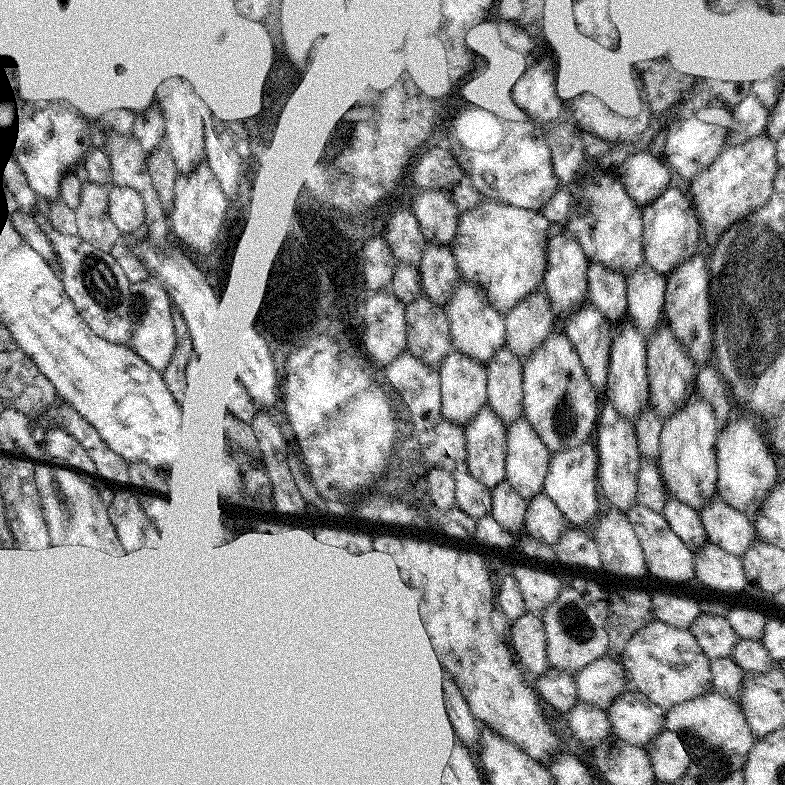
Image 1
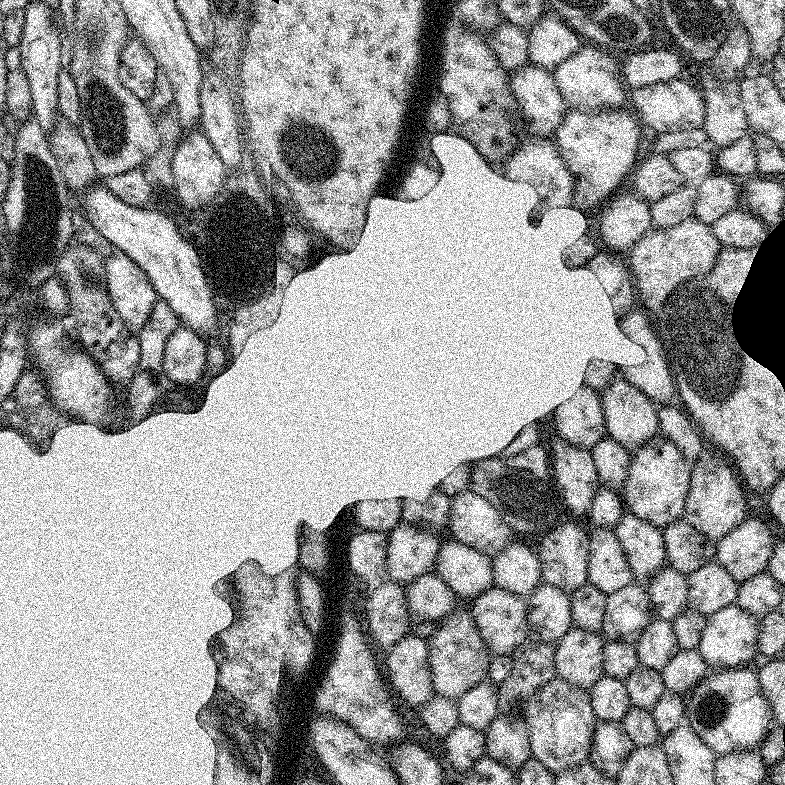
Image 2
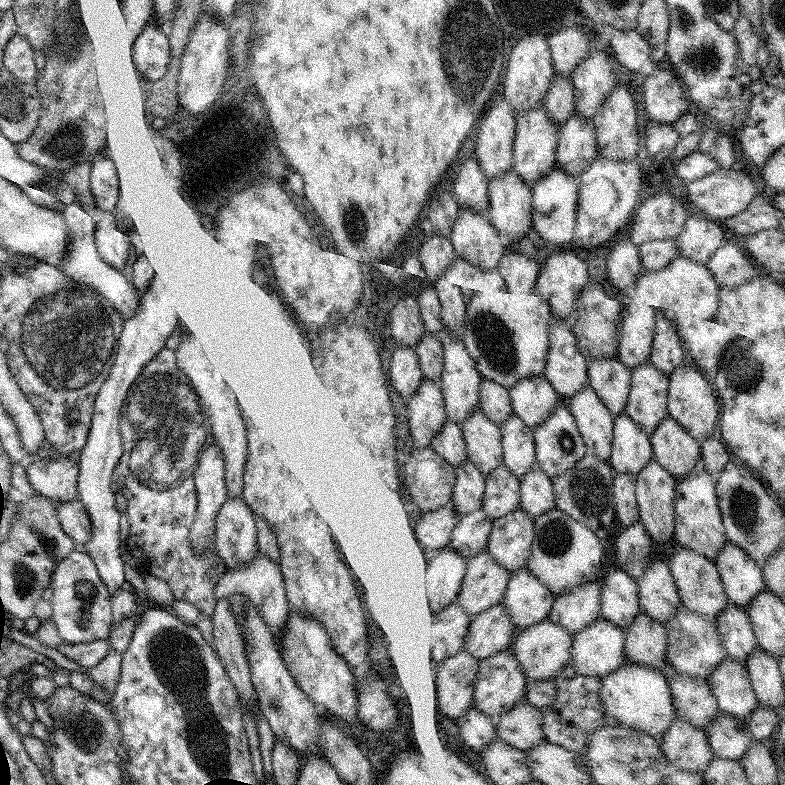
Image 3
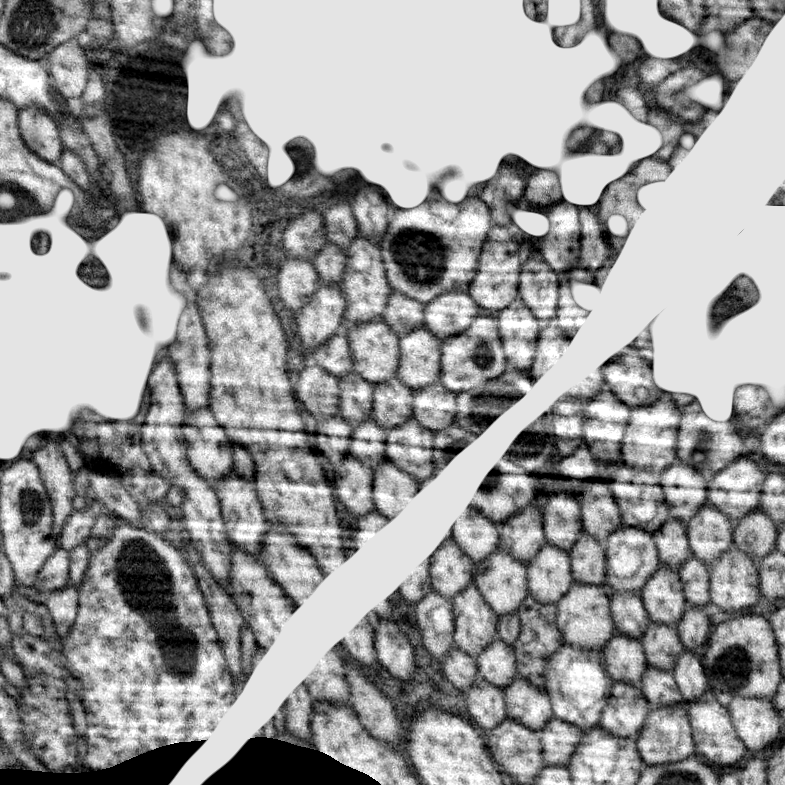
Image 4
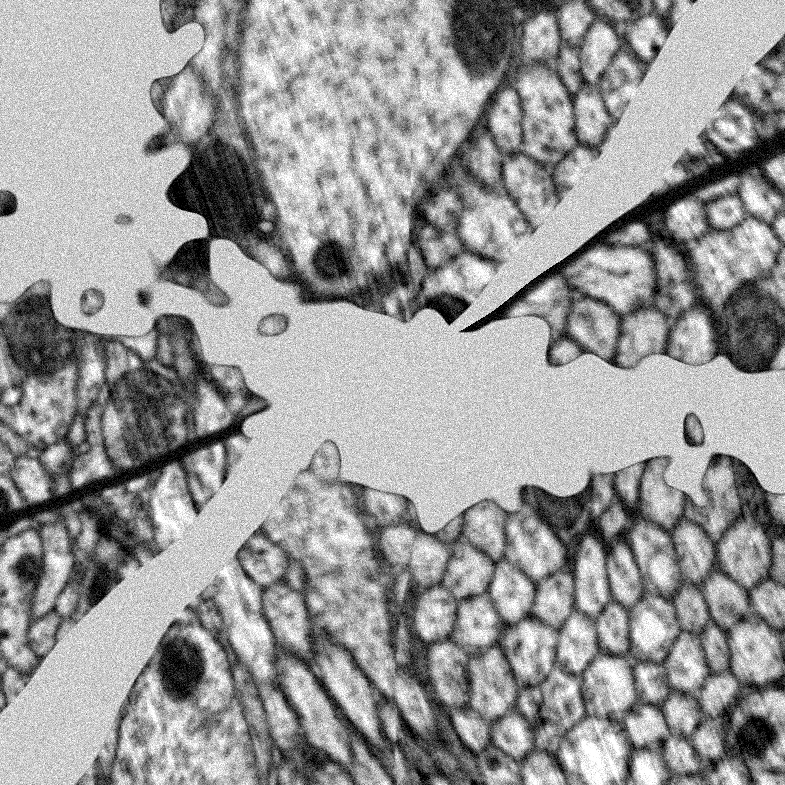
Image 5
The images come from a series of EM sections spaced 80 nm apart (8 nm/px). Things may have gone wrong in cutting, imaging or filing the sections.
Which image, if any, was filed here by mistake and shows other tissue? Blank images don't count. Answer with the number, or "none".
none

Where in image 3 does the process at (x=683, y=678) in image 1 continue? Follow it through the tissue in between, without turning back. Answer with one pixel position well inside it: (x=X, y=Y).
(x=625, y=761)

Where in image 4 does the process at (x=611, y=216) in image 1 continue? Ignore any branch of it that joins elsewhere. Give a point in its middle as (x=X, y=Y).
(x=556, y=234)

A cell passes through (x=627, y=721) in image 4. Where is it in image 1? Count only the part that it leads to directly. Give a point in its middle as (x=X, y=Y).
(x=727, y=675)

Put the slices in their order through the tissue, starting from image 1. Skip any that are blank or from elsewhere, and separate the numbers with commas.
1, 2, 5, 4, 3

